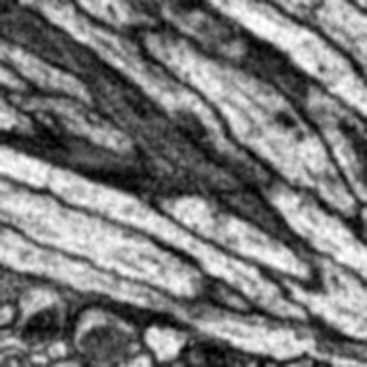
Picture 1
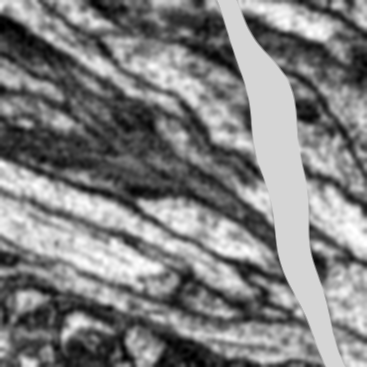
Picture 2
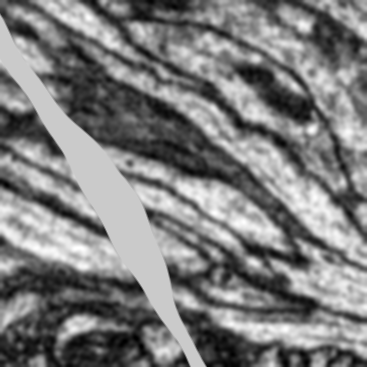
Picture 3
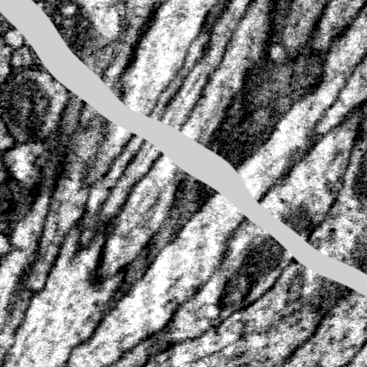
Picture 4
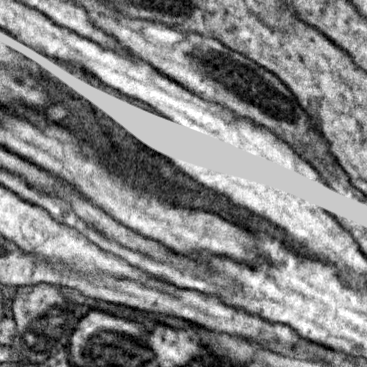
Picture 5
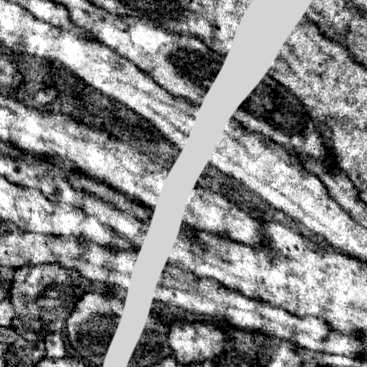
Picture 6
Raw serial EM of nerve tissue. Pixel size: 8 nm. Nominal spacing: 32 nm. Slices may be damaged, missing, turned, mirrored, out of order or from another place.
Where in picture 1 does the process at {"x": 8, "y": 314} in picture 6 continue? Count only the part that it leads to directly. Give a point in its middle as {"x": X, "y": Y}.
{"x": 6, "y": 314}

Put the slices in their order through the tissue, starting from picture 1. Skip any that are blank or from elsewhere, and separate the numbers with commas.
1, 2, 3, 4, 5, 6

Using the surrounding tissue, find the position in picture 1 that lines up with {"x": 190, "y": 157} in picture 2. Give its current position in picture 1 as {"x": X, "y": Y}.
{"x": 207, "y": 152}

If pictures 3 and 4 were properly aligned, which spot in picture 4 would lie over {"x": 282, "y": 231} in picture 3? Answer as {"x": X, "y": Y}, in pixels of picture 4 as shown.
{"x": 115, "y": 274}

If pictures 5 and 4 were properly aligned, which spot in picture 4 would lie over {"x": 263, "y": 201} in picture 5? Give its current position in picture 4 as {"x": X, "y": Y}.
{"x": 161, "y": 275}

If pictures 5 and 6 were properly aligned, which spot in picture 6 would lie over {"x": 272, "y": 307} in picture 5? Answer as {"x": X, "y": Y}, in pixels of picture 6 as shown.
{"x": 297, "y": 300}

